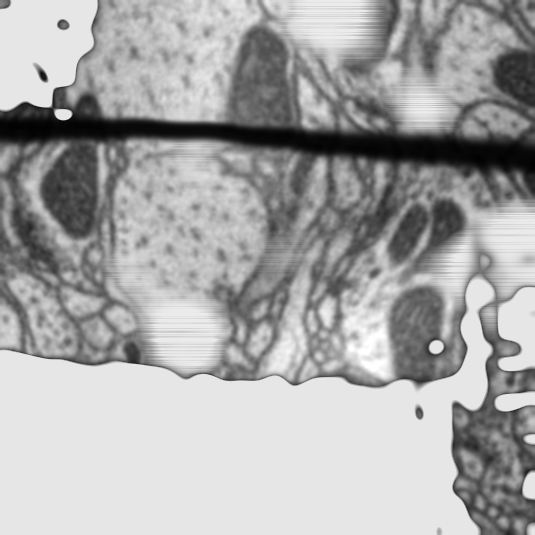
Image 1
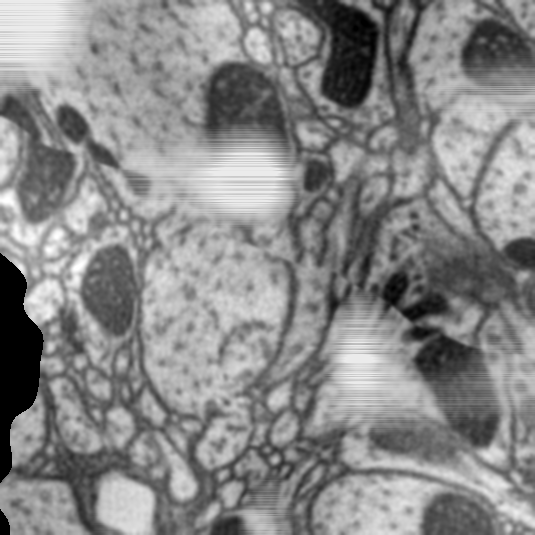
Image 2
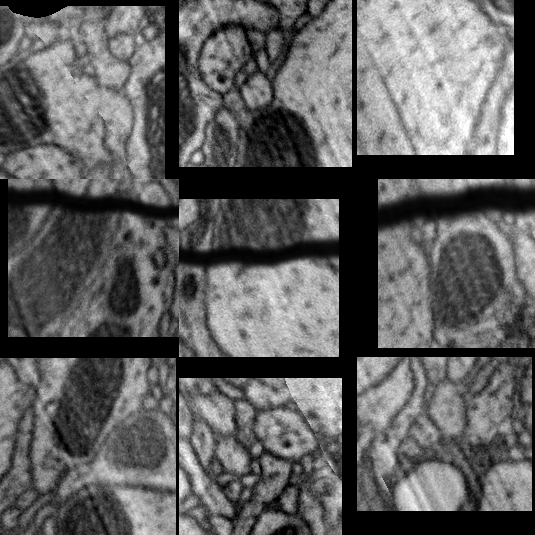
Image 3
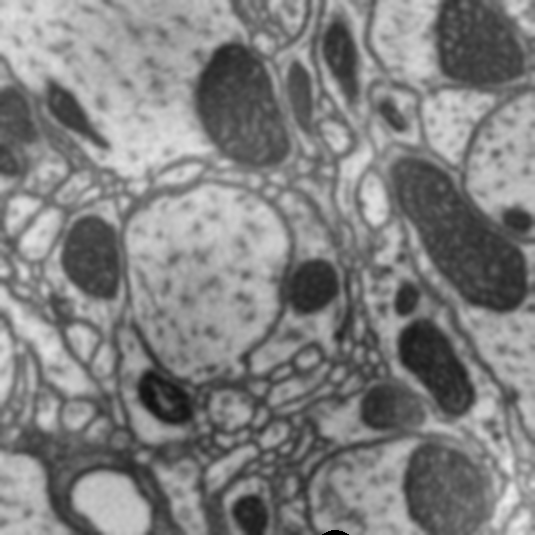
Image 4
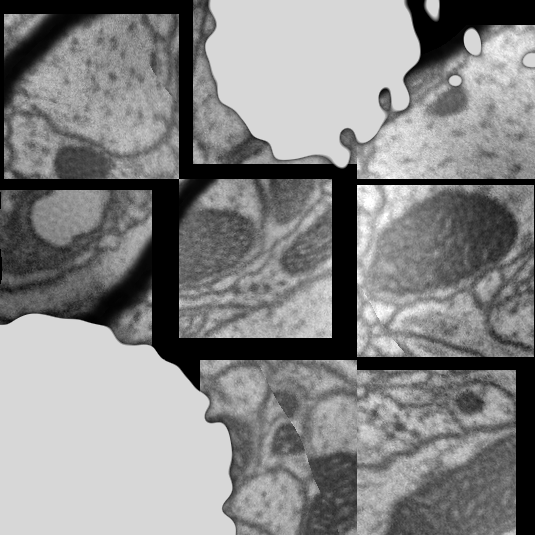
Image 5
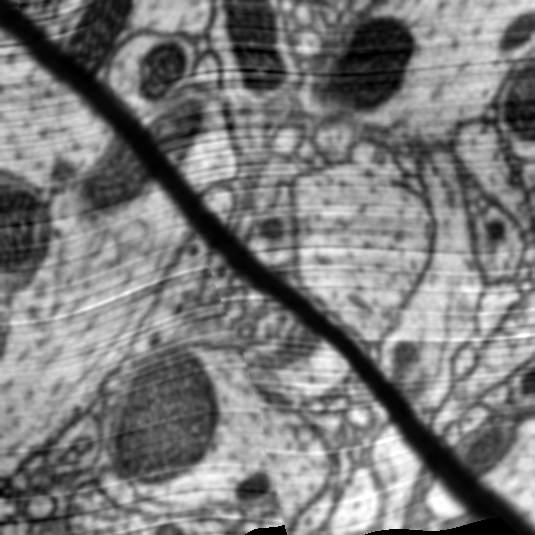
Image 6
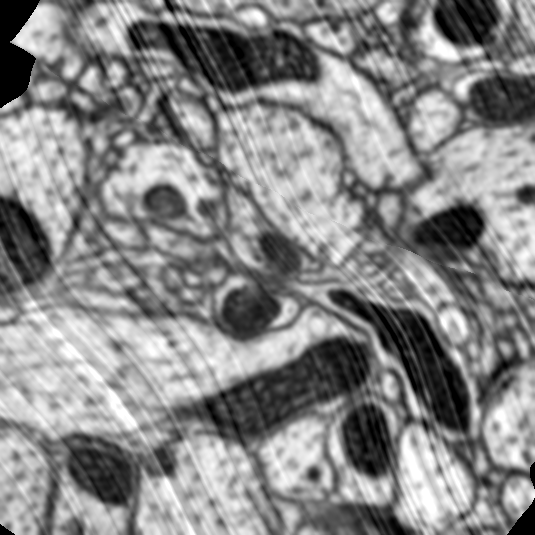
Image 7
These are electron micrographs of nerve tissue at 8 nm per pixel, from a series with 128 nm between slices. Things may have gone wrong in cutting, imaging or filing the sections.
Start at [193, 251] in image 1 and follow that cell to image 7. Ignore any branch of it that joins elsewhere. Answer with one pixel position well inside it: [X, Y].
[287, 182]

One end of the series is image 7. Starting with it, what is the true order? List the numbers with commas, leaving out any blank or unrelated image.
7, 6, 5, 4, 3, 2, 1

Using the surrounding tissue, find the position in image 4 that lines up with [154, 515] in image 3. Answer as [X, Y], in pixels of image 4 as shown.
[386, 476]

